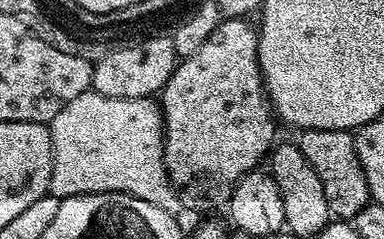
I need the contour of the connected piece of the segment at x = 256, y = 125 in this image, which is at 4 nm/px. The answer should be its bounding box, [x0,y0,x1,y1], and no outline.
[161,17,277,211]

